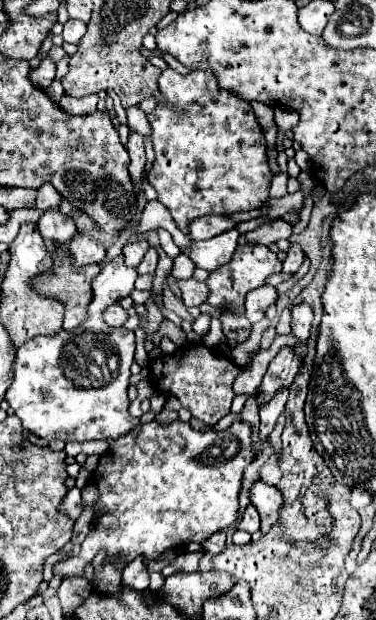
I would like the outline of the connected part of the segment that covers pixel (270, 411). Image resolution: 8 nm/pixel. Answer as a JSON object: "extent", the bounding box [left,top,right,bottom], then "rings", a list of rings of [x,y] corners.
{"extent":[259,387,289,439],"rings":[[[283,387],[283,389],[279,389],[279,391],[275,393],[275,397],[273,397],[267,405],[261,407],[261,411],[259,411],[259,415],[261,415],[259,437],[261,437],[261,439],[267,439],[269,433],[273,431],[275,421],[277,421],[277,417],[281,415],[281,411],[283,411],[283,407],[285,407],[287,395],[289,395],[289,387]]]}

